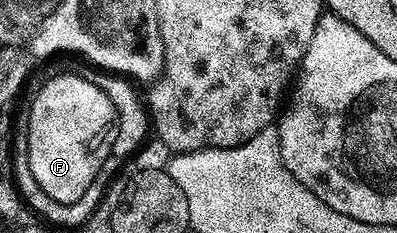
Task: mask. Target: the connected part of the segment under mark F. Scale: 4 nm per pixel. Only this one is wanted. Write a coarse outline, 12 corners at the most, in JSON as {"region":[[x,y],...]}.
{"region":[[59,74],[27,114],[41,188],[81,200],[112,157],[113,100]]}

